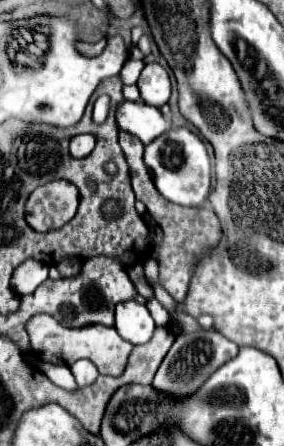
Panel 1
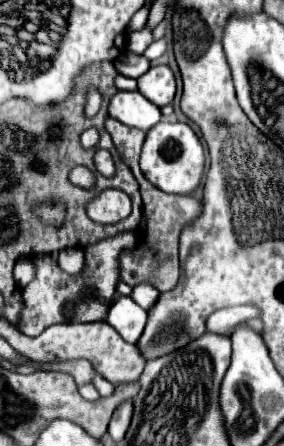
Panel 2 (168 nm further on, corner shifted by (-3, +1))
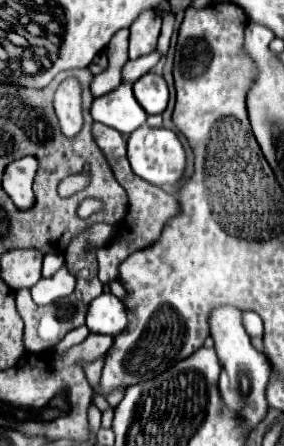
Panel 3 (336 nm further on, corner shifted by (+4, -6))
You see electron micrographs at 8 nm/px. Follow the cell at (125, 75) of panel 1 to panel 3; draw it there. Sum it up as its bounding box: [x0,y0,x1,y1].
[123,49,161,81]

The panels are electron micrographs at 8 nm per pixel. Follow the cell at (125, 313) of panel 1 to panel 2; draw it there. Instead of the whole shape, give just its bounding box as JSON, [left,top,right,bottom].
[106,296,148,344]

